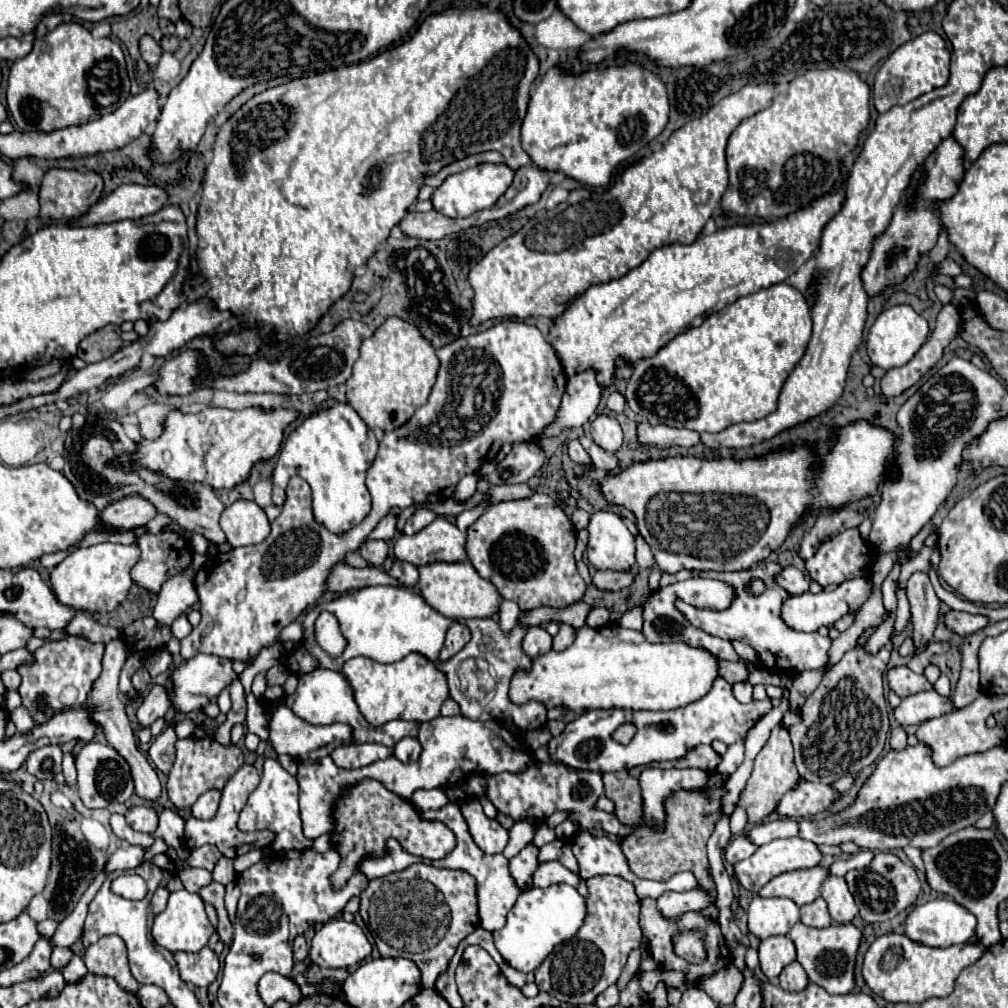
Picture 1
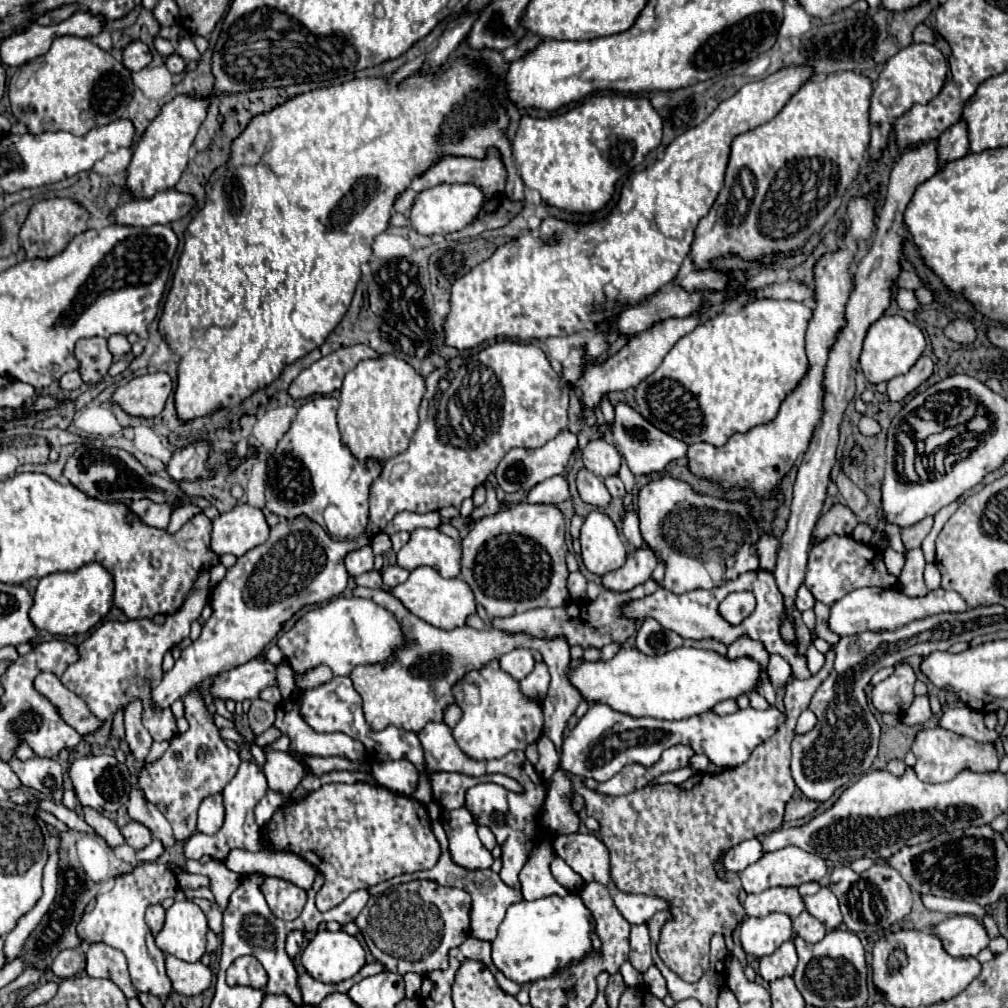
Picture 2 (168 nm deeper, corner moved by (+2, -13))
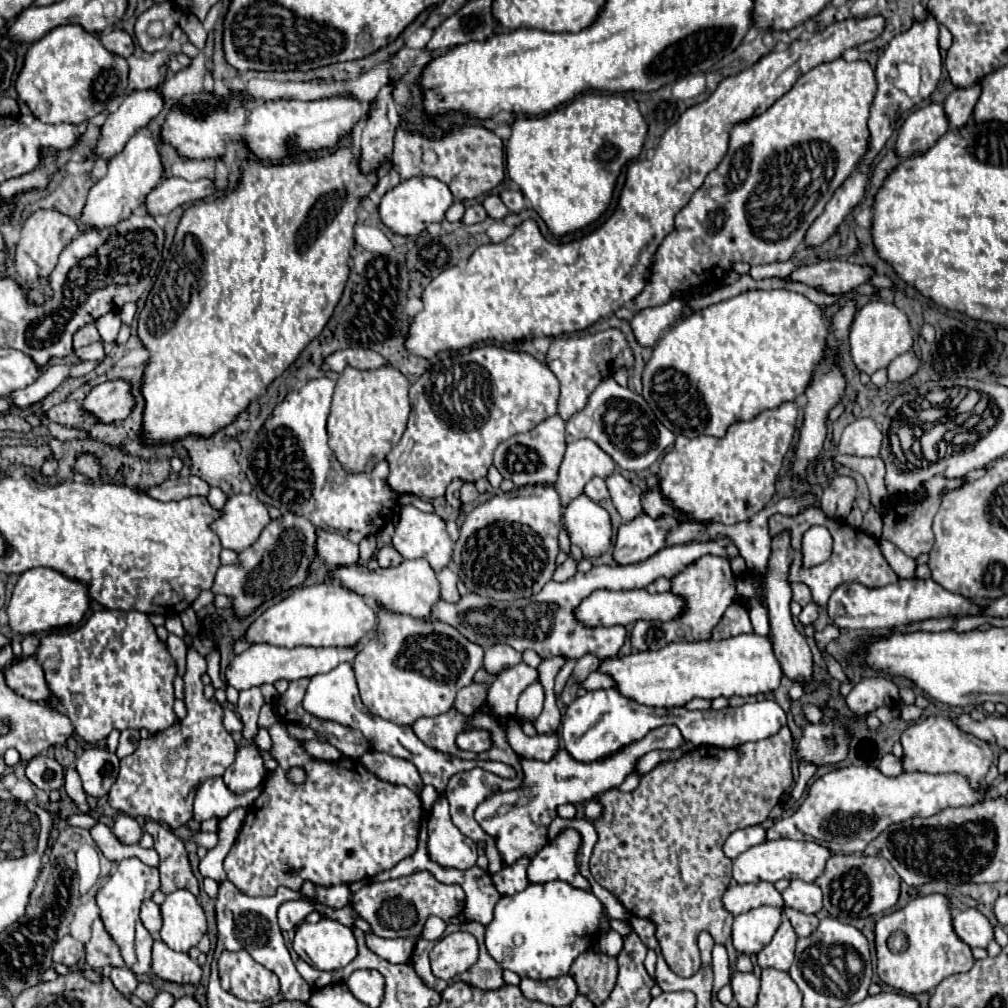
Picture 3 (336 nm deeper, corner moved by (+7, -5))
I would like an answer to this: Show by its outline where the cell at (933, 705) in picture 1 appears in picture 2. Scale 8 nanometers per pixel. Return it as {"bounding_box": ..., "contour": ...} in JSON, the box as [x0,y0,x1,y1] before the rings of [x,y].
{"bounding_box":[939,706,997,742],"contour":[[[969,706],[947,708],[939,718],[939,726],[951,732],[975,738],[977,742],[993,742],[997,738],[995,730],[985,728],[983,714],[977,710],[971,710]]]}

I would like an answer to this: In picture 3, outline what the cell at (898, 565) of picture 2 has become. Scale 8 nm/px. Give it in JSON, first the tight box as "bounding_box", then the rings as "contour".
{"bounding_box":[882,476,964,558],"contour":[[[932,476],[930,480],[926,480],[926,484],[922,484],[926,488],[926,496],[918,502],[902,502],[902,500],[894,500],[888,502],[882,510],[882,522],[884,522],[884,530],[882,530],[882,538],[890,540],[892,544],[896,544],[904,554],[908,554],[910,558],[918,558],[924,552],[924,538],[926,538],[926,552],[930,552],[932,544],[934,544],[934,534],[932,534],[932,518],[938,510],[938,504],[942,500],[942,492],[950,492],[954,488],[960,488],[964,484],[964,478],[954,478],[954,480],[946,480],[946,476]]]}

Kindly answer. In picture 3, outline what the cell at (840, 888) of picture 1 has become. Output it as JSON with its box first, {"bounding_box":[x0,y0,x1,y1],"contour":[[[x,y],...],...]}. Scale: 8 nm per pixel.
{"bounding_box":[782,880,822,914],"contour":[[[792,880],[782,892],[784,906],[800,910],[804,914],[816,914],[822,908],[822,892],[816,884],[806,884],[802,880]]]}

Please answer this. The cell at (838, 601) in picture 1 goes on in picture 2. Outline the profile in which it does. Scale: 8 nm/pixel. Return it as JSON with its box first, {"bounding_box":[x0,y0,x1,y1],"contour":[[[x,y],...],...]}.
{"bounding_box":[827,588,965,636],"contour":[[[859,588],[845,594],[831,606],[827,626],[839,636],[849,636],[865,630],[897,630],[907,622],[939,612],[965,612],[965,600],[957,592],[949,592],[943,588],[933,590],[923,598],[909,598],[895,588]]]}

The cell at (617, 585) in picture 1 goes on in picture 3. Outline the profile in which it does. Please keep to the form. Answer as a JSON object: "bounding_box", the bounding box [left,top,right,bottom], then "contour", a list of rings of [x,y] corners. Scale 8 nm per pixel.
{"bounding_box":[614,512,680,564],"contour":[[[646,512],[630,522],[624,522],[618,528],[614,560],[618,564],[634,564],[650,558],[654,552],[664,548],[666,534],[678,524],[680,522],[670,514],[650,518]]]}

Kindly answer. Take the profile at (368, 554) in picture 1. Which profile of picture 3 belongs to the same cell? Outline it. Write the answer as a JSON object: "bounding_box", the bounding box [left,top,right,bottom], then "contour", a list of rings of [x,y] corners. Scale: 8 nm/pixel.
{"bounding_box":[316,528,358,566],"contour":[[[318,528],[316,530],[316,554],[326,564],[350,566],[358,562],[358,544],[350,542],[348,538],[336,532],[326,532]]]}

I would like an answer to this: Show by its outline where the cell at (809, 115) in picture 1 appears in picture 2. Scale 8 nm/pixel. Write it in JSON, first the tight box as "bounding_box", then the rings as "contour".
{"bounding_box":[691,72,871,270],"contour":[[[837,72],[833,76],[827,76],[823,80],[813,80],[813,82],[805,82],[793,96],[791,100],[783,106],[783,110],[769,120],[763,126],[757,126],[755,130],[749,130],[745,134],[739,134],[733,144],[731,144],[731,156],[729,156],[729,164],[727,164],[727,174],[725,174],[725,186],[719,192],[711,212],[699,222],[697,230],[695,230],[695,242],[691,246],[691,258],[697,264],[699,270],[705,270],[711,262],[711,258],[721,256],[721,254],[739,254],[745,260],[771,260],[777,252],[791,252],[799,246],[803,246],[807,242],[807,238],[811,234],[817,234],[825,222],[835,214],[835,210],[841,204],[843,194],[847,192],[849,184],[853,182],[853,178],[859,172],[859,164],[865,156],[865,150],[869,146],[869,98],[871,98],[871,82],[869,78],[865,78],[863,74],[855,74],[855,72]]]}

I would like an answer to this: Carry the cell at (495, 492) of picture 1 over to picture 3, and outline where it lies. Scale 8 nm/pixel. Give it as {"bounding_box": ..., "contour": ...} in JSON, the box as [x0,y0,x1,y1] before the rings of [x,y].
{"bounding_box":[460,482,478,504],"contour":[[[464,482],[464,486],[460,488],[460,500],[462,500],[462,504],[470,504],[470,502],[474,502],[476,498],[478,498],[476,486],[474,486],[472,482]]]}

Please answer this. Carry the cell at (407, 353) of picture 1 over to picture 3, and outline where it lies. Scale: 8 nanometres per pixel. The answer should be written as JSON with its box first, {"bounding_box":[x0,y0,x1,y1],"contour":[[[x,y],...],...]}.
{"bounding_box":[328,366,410,472],"contour":[[[348,366],[338,376],[332,412],[328,416],[328,446],[346,472],[370,472],[398,444],[410,414],[408,388],[410,382],[394,366],[382,366],[368,372]]]}

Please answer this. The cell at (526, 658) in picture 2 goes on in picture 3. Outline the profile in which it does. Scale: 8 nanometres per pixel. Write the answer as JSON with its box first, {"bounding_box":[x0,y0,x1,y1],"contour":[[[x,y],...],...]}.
{"bounding_box":[484,644,522,676],"contour":[[[496,644],[484,652],[484,670],[492,676],[498,676],[510,666],[516,666],[522,662],[522,654],[506,644]]]}

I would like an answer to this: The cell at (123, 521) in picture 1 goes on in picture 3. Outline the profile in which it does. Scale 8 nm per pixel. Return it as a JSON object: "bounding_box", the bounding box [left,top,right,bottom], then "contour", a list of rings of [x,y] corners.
{"bounding_box":[146,476,210,502],"contour":[[[178,476],[174,480],[166,480],[164,484],[146,490],[146,494],[156,500],[168,502],[168,500],[182,500],[182,498],[198,496],[198,494],[206,496],[208,490],[210,490],[210,486],[198,476],[186,476],[186,478]]]}

